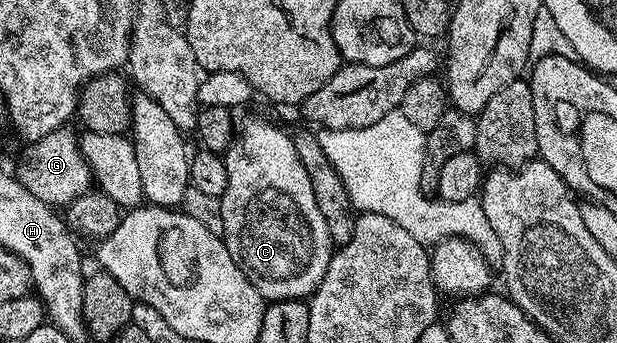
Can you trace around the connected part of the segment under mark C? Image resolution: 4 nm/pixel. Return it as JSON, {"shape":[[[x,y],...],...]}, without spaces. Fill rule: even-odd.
{"shape":[[[246,121],[243,125],[241,122],[234,142],[230,144],[224,156],[226,158],[226,170],[228,171],[228,187],[221,198],[222,217],[224,219],[224,231],[221,238],[228,247],[228,255],[232,255],[236,267],[240,267],[240,271],[244,271],[244,275],[250,280],[252,287],[256,287],[263,298],[270,301],[296,301],[309,298],[310,294],[318,288],[320,279],[324,279],[324,271],[328,271],[332,252],[332,238],[324,215],[320,215],[320,207],[316,203],[312,179],[308,179],[308,171],[304,167],[304,163],[300,163],[300,155],[296,155],[293,136],[289,132],[286,134],[284,130],[277,129],[274,125],[269,125],[266,121]]]}

